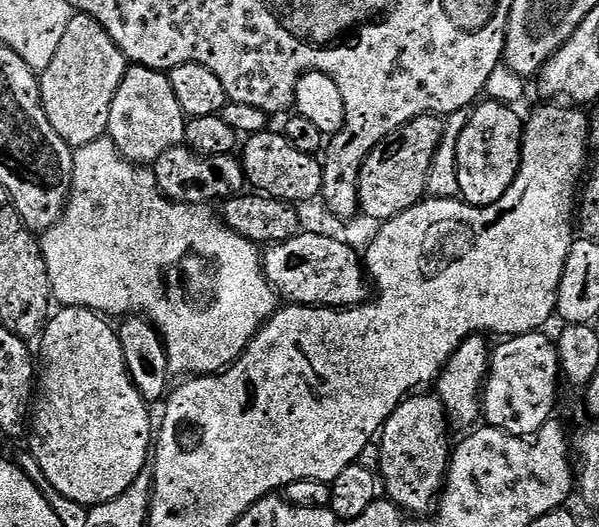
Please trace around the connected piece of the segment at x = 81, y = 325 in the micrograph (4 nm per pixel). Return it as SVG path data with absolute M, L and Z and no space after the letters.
M60 308L46 324L46 329L41 334L43 341L43 361L41 357L41 366L39 369L39 378L37 381L37 394L33 407L33 420L31 423L31 453L37 461L44 477L48 483L63 497L73 501L86 508L94 505L100 505L103 502L109 502L123 494L128 487L136 481L144 469L146 461L148 464L151 455L151 446L153 443L153 425L151 429L150 406L148 402L137 391L135 384L132 383L128 375L126 361L122 355L122 345L119 342L118 332L112 327L112 322L106 316L100 315L94 309L69 309Z

